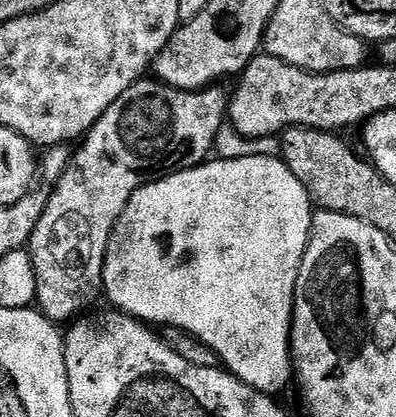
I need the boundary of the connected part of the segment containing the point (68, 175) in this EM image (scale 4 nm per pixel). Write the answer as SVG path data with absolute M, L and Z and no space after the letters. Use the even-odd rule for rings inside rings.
M141 78L130 86L130 90L126 90L122 94L122 98L118 98L118 102L114 102L108 107L106 114L102 114L102 118L98 118L96 125L93 128L89 128L83 139L79 141L78 147L80 149L77 147L73 151L72 161L66 166L66 170L62 174L62 178L56 183L55 188L51 189L46 210L34 230L32 239L28 241L27 247L27 251L32 257L34 274L36 275L36 304L39 311L43 312L44 317L49 322L56 322L56 320L75 321L81 314L87 313L84 311L96 299L101 299L104 287L104 255L112 237L112 227L114 227L120 215L126 210L126 206L133 194L142 186L153 184L155 180L161 180L164 176L171 176L174 172L184 172L187 168L197 168L199 164L205 163L209 159L208 151L215 146L216 139L220 136L220 127L226 124L228 114L230 96L227 91L224 93L222 89L223 87L213 86L202 88L198 92L187 92L186 90L178 90L177 88L166 86L155 78Z

